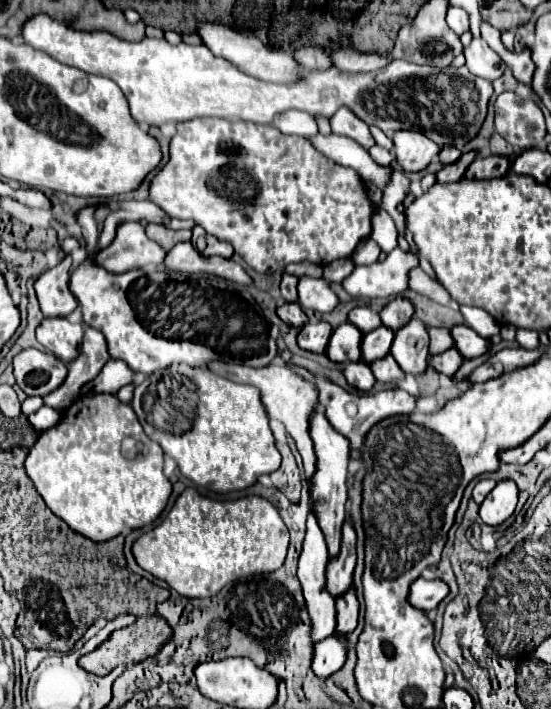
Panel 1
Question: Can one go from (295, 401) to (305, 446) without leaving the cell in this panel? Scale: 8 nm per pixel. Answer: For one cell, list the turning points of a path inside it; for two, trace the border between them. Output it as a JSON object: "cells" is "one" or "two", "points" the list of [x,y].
{"cells":"one","points":[[295,423]]}

